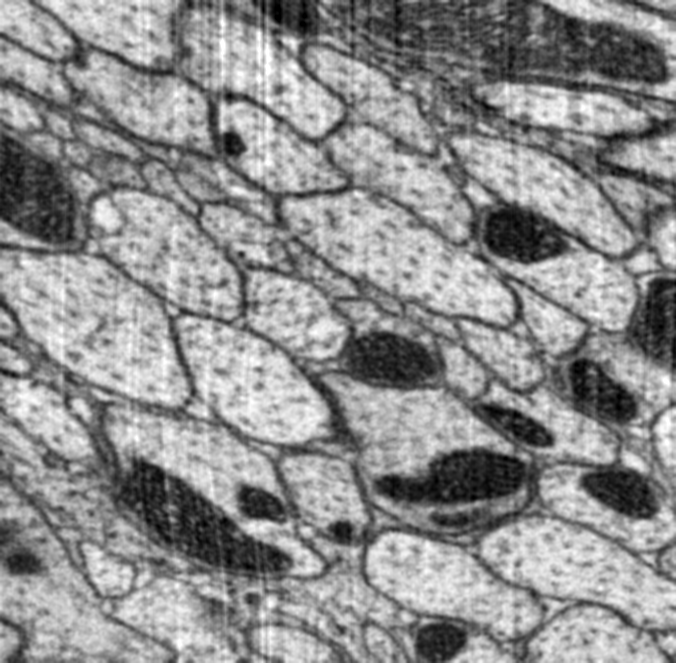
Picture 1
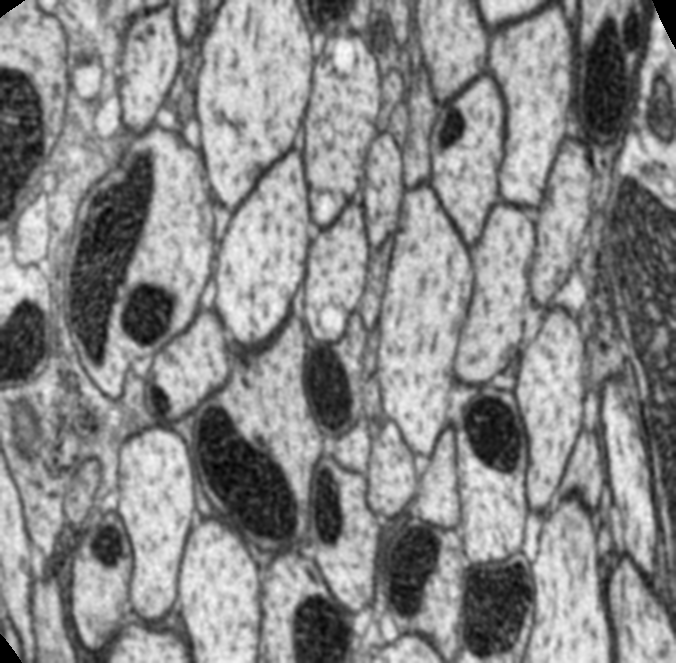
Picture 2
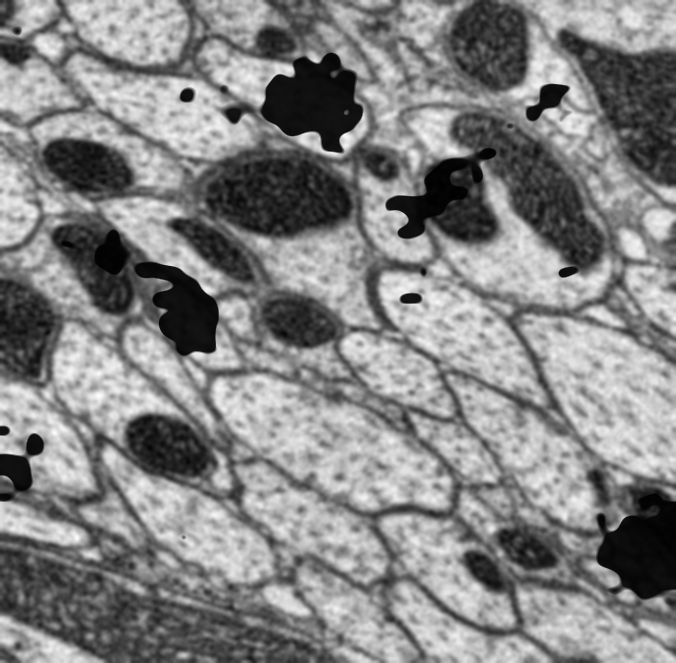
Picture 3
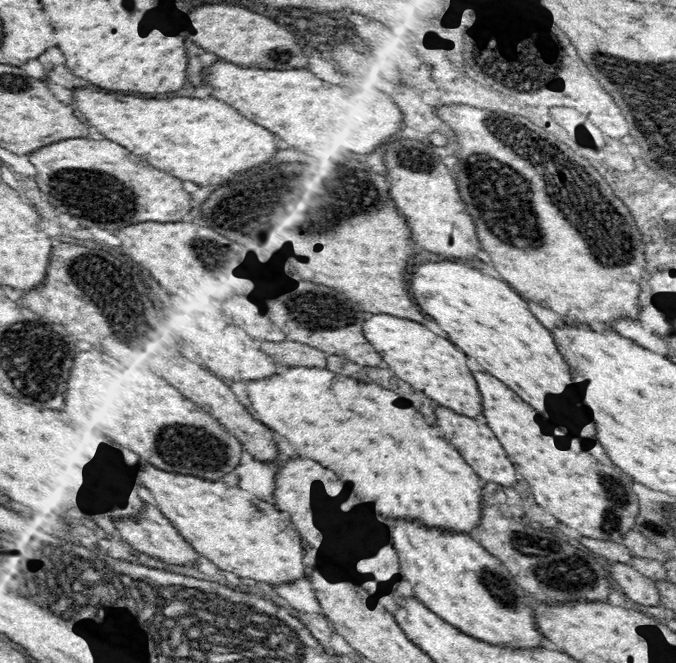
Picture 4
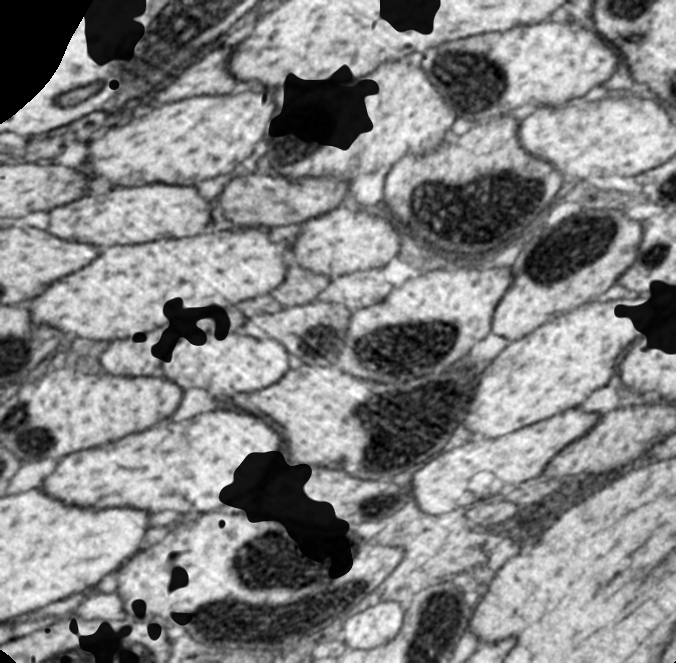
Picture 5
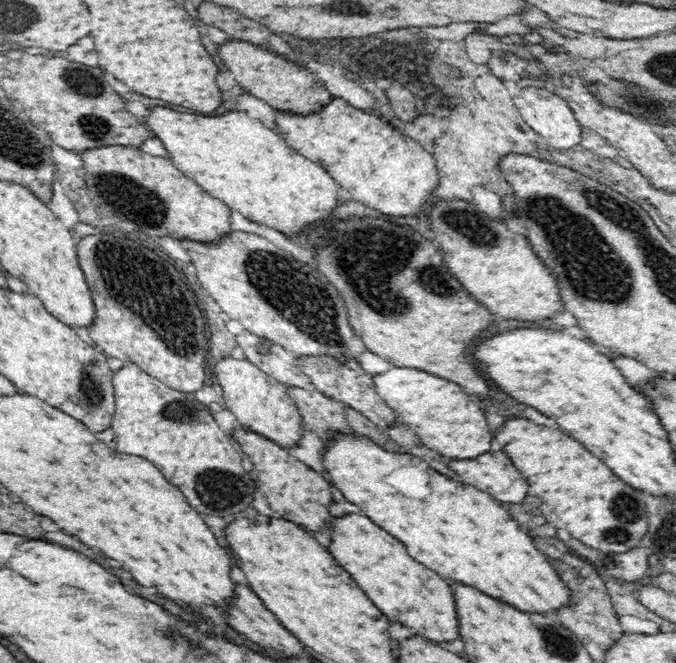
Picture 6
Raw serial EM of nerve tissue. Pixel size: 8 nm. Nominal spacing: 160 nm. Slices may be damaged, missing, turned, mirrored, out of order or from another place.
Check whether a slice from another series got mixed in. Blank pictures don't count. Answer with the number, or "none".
none

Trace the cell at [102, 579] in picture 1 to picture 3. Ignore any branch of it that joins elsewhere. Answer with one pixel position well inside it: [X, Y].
[569, 121]

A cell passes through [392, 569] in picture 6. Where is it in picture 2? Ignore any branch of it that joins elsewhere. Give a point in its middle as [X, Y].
[491, 334]

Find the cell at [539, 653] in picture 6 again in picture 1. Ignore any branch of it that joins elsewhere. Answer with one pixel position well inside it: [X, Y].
[268, 152]

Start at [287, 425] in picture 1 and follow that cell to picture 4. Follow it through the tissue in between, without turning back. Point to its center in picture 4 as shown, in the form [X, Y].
[491, 322]

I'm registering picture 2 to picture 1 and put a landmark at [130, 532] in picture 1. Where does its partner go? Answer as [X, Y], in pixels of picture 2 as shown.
[70, 237]

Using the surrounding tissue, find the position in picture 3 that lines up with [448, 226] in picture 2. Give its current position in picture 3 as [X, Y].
[377, 487]

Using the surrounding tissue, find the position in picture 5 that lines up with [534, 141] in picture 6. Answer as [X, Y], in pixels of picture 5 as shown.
[369, 596]

